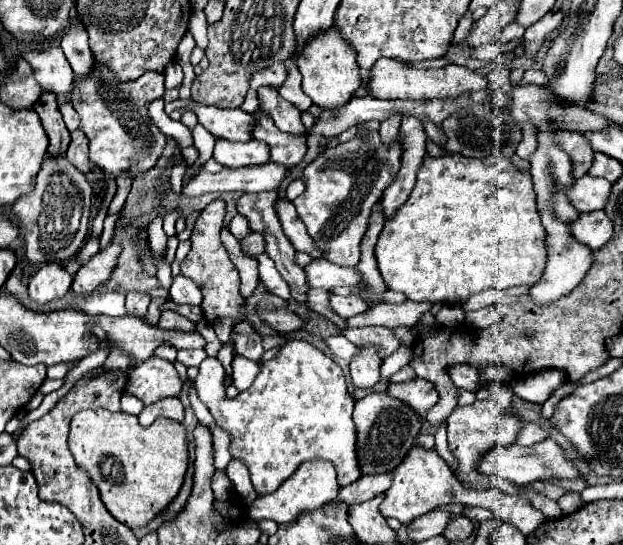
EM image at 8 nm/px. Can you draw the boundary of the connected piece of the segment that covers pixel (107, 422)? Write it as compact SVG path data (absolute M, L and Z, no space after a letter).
M105 409L95 411L79 411L71 419L71 433L69 433L69 449L81 469L85 469L91 481L97 485L99 495L107 511L127 527L143 527L147 525L157 513L161 513L169 501L179 493L187 471L187 439L183 423L169 421L159 417L153 425L143 427L139 425L135 415L129 413L111 413Z

